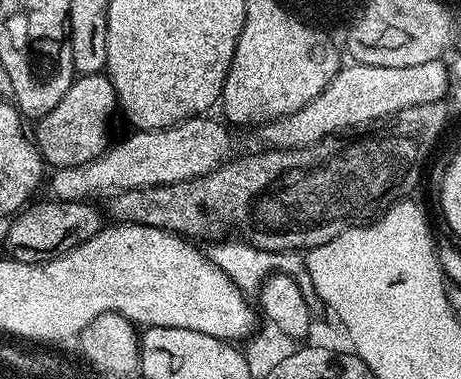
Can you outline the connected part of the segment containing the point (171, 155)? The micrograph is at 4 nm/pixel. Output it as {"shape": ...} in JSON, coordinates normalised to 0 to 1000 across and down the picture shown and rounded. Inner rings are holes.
{"shape":[[[438,303],[375,330],[369,340],[282,348],[282,361],[267,364],[256,383],[239,380],[197,433],[124,446],[115,467],[113,517],[126,530],[191,533],[210,525],[206,520],[243,522],[271,499],[386,488],[390,478],[445,467],[464,446],[477,446],[508,401],[505,361],[486,340],[490,332],[477,317],[460,319],[458,311],[460,306]]]}

